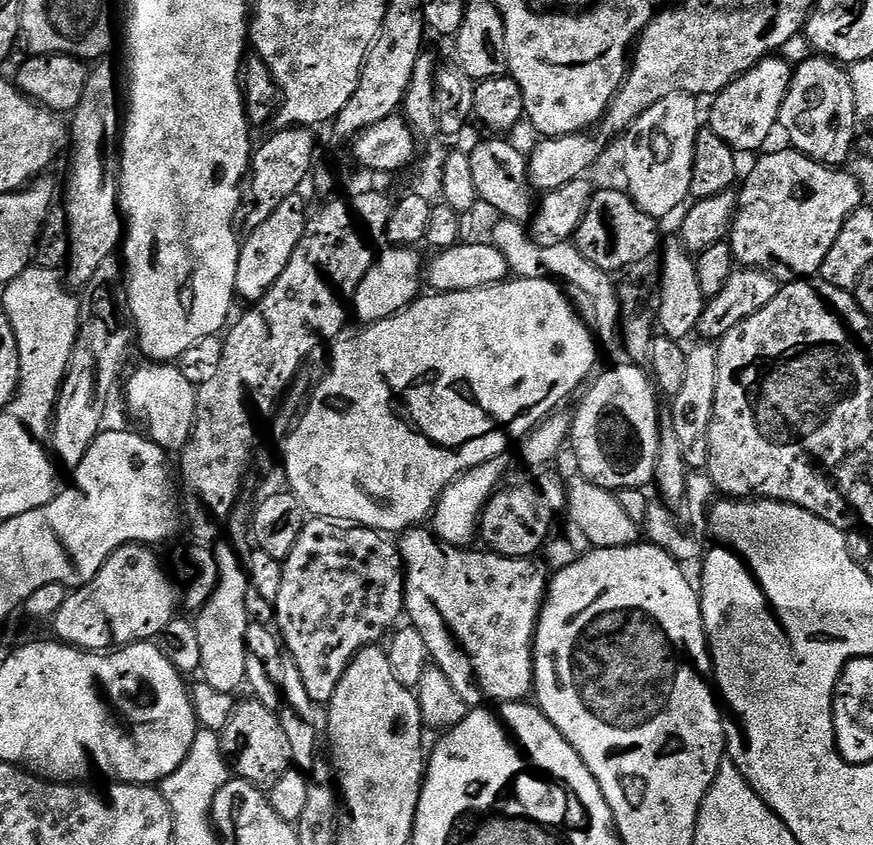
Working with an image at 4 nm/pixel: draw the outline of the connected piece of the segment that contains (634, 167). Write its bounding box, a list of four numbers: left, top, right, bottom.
[622,94,702,220]

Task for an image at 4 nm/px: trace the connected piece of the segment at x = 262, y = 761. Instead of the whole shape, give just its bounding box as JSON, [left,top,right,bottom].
[220,698,293,786]

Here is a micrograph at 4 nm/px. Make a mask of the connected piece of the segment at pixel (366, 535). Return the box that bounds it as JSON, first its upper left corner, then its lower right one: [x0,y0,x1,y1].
[274,518,405,706]

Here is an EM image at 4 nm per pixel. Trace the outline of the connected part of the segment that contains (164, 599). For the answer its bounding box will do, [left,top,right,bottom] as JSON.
[54,543,182,652]

